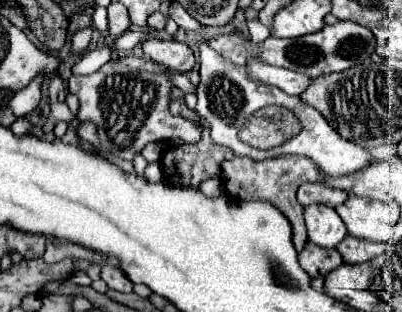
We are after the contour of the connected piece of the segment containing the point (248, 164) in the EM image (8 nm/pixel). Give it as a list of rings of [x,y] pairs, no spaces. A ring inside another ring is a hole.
[[[281,156],[275,160],[255,162],[251,158],[231,158],[221,164],[223,170],[223,184],[229,196],[235,200],[267,200],[275,204],[291,222],[293,226],[293,244],[295,250],[301,252],[307,242],[307,232],[304,221],[303,206],[297,200],[297,189],[305,182],[327,182],[327,176],[319,176],[319,170],[311,160],[299,158],[299,156]]]

